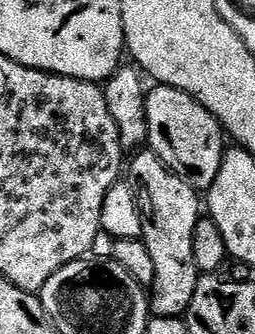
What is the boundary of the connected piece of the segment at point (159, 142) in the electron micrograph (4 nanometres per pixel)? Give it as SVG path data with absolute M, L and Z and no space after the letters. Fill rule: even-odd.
M155 85L147 93L149 137L146 146L177 177L196 189L210 189L221 173L225 146L223 126L189 93L176 87Z

